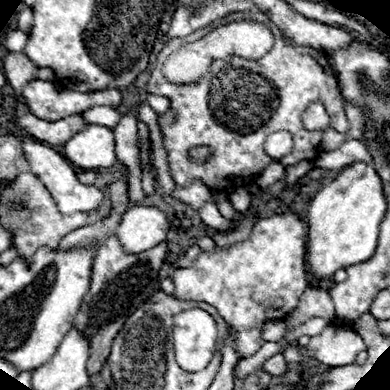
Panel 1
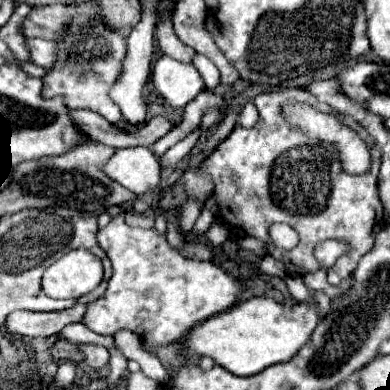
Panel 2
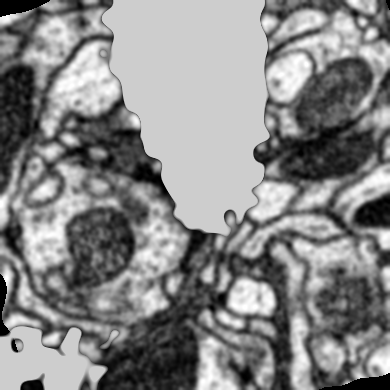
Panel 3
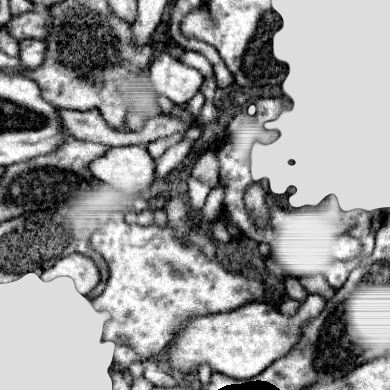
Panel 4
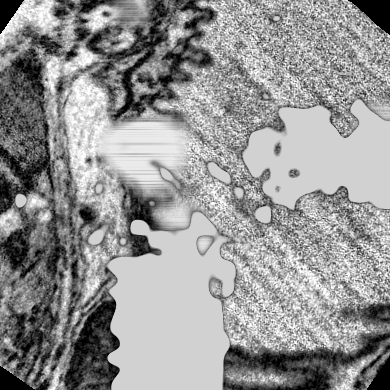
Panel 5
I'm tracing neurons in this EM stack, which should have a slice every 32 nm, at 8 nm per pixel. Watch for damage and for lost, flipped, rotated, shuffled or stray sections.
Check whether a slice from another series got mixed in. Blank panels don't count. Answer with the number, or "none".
5

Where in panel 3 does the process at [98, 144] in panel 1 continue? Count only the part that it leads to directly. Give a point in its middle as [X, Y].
[248, 295]

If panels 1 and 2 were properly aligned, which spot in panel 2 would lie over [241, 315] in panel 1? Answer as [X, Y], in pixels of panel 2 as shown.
[120, 300]

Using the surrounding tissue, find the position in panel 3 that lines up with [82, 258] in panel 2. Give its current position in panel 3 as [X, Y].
[281, 98]

